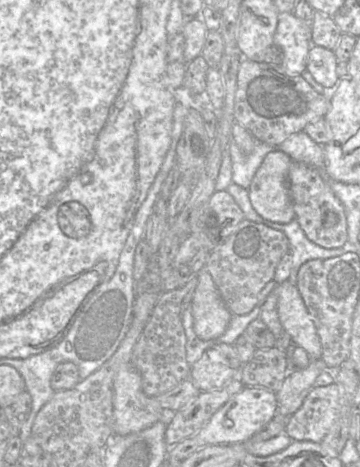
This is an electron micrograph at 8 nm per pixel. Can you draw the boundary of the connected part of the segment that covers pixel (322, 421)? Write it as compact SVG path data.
M338 384L314 385L301 407L288 418L285 432L292 440L320 443L340 413Z

